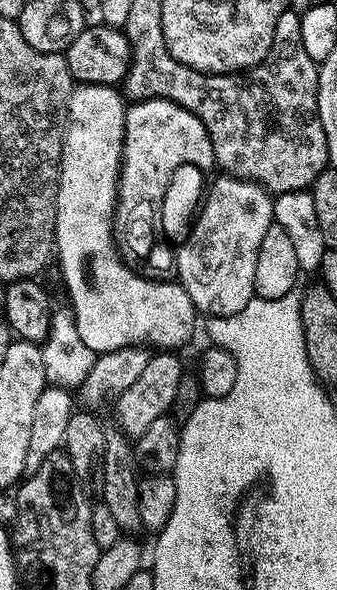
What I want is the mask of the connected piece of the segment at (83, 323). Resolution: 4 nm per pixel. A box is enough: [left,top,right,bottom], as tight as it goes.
[54,85,198,355]

